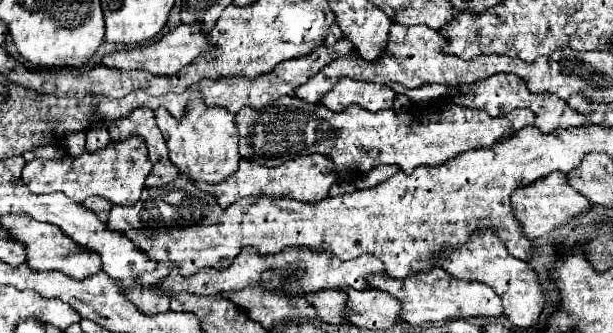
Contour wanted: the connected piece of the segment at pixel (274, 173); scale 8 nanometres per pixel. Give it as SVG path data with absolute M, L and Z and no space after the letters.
M309 154L309 156L299 156L293 160L287 160L283 166L275 166L275 168L267 168L267 166L259 166L257 162L247 162L247 158L241 158L239 162L239 170L223 180L221 184L207 184L207 182L195 182L201 190L217 196L219 206L227 208L229 204L245 198L245 196L287 196L287 198L295 198L295 200L305 200L305 202L319 202L323 198L327 198L331 184L336 182L340 177L335 172L335 166L332 160L323 154Z

